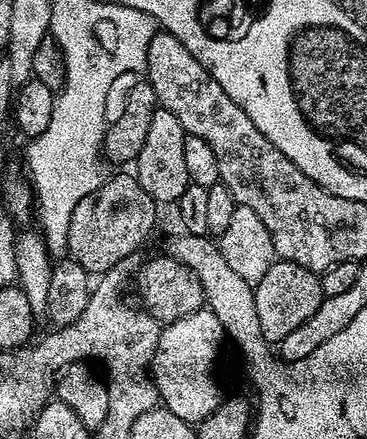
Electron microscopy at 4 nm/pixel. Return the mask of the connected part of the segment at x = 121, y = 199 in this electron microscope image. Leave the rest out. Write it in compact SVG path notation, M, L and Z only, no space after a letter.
M135 175L105 179L97 192L82 198L70 216L67 255L87 272L103 274L118 262L133 259L148 240L156 224L158 205L141 186Z

